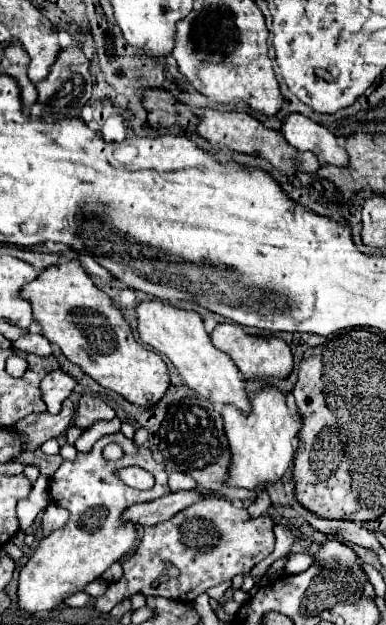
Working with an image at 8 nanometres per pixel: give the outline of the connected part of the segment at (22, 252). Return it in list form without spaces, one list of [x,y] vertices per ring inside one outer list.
[[[19,249],[17,257],[31,263],[37,269],[45,269],[53,263],[59,263],[59,259],[61,259],[61,255],[55,255],[55,253],[37,253],[37,251],[29,251],[29,249]]]

